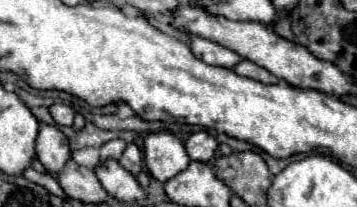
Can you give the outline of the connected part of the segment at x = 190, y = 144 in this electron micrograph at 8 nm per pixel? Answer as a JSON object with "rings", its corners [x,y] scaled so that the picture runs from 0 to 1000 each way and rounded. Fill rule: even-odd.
{"rings":[[[552,633],[518,681],[518,720],[524,720],[524,749],[541,778],[585,778],[602,749],[608,681],[602,681],[602,662],[591,643]]]}

